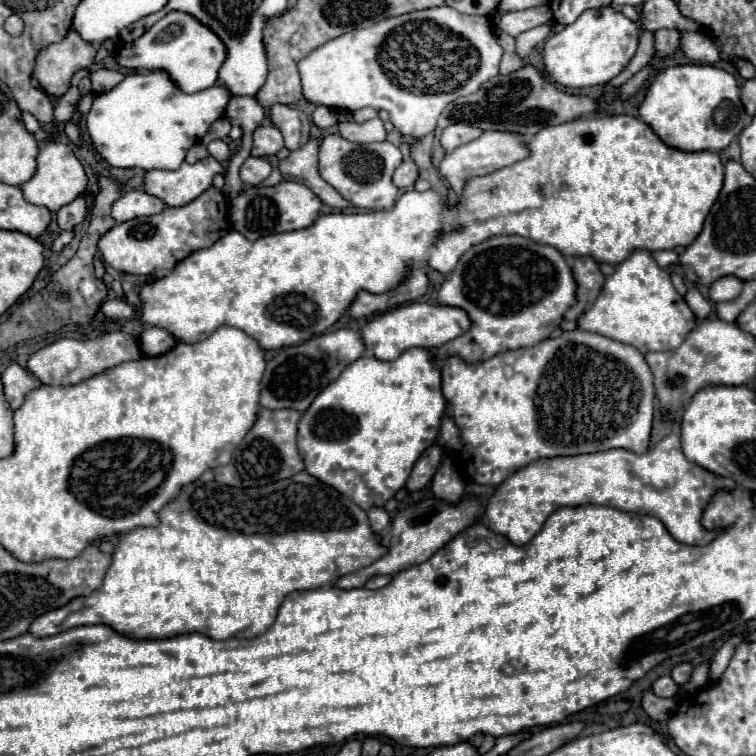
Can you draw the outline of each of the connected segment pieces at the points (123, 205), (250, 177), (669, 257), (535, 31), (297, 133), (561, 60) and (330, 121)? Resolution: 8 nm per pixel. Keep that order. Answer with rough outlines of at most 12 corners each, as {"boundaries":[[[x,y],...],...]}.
{"boundaries":[[[127,191],[113,203],[117,223],[165,209],[159,197]],[[247,157],[239,175],[243,183],[259,185],[271,175],[261,157]],[[653,251],[651,255],[659,267],[667,267],[677,261],[673,251]],[[533,27],[517,35],[517,53],[527,57],[551,27]],[[273,105],[271,119],[295,151],[309,141],[309,117]],[[585,11],[543,49],[563,87],[609,83],[633,59],[641,25]],[[319,105],[313,123],[319,129],[327,129],[337,123],[335,111]]]}

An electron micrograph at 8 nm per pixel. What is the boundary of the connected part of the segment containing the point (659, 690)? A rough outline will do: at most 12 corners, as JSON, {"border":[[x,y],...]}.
{"border":[[667,675],[653,683],[657,697],[673,697],[679,685]]}

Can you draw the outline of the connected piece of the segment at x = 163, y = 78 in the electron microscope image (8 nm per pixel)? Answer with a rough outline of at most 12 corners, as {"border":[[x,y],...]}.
{"border":[[133,71],[87,129],[113,167],[177,169],[231,91]]}

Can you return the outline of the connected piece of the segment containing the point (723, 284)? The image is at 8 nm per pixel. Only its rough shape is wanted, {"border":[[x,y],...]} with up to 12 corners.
{"border":[[717,279],[709,287],[713,303],[733,301],[741,295],[743,281]]}

